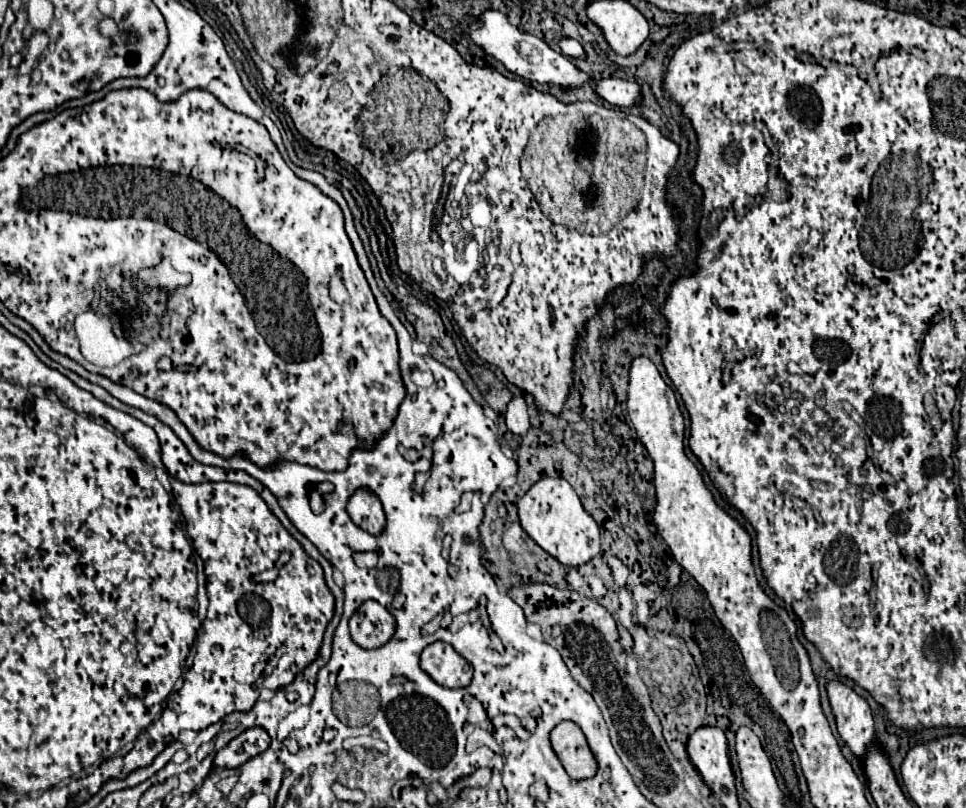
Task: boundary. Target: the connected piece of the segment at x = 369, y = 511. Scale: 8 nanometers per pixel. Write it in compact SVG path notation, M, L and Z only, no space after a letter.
M359 489L347 505L347 513L357 527L371 535L379 535L385 529L385 513L379 499L367 489Z

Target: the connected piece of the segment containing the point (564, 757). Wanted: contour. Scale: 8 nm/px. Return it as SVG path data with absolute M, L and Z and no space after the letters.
M561 721L555 725L551 731L551 747L571 779L587 779L595 775L595 759L583 731L573 721Z

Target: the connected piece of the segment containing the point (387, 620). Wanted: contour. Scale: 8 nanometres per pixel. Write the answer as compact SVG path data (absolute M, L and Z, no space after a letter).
M365 601L349 619L351 639L363 649L379 649L395 635L395 617L377 601Z

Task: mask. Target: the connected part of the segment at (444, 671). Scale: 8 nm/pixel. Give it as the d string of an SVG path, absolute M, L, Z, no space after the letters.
M435 641L421 653L421 669L439 685L449 689L467 687L473 679L473 667L449 643Z

